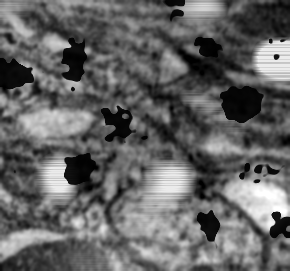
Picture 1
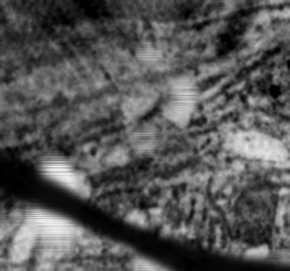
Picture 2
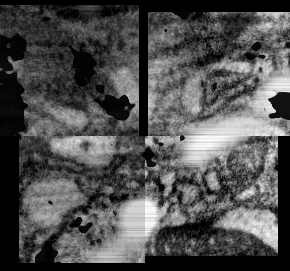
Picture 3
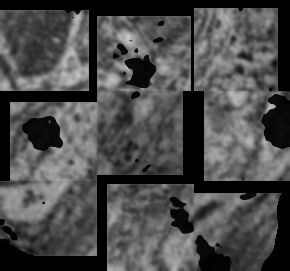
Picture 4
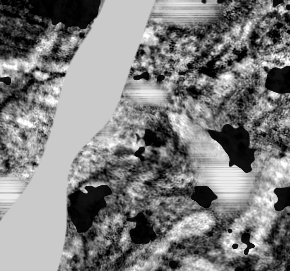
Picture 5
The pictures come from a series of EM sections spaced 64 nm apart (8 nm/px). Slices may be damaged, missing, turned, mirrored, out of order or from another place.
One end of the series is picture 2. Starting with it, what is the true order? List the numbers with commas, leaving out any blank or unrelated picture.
2, 3, 1, 4, 5

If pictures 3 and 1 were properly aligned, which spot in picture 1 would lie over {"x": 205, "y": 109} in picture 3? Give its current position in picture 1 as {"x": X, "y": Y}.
{"x": 97, "y": 99}

